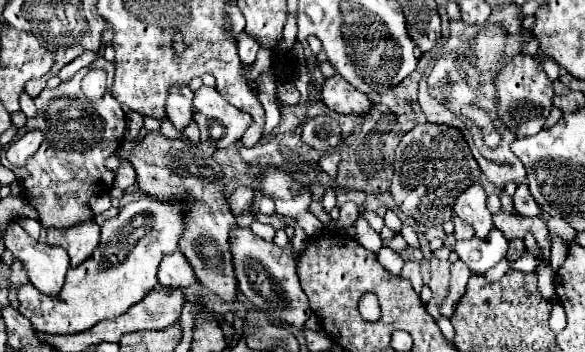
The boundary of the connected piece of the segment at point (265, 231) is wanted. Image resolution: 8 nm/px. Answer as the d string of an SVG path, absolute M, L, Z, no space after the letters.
M252 222L252 232L256 234L256 236L260 236L260 238L264 238L264 240L274 240L274 234L276 234L276 230L272 228L272 226L268 226L268 224L260 224L260 222Z

